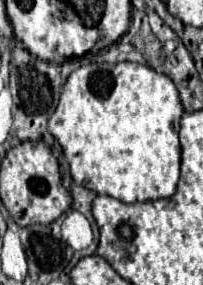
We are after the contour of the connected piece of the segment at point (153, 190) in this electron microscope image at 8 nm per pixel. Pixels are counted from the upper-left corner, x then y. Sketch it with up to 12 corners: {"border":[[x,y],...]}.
{"border":[[136,62],[74,70],[48,120],[78,186],[172,198],[174,82]]}

